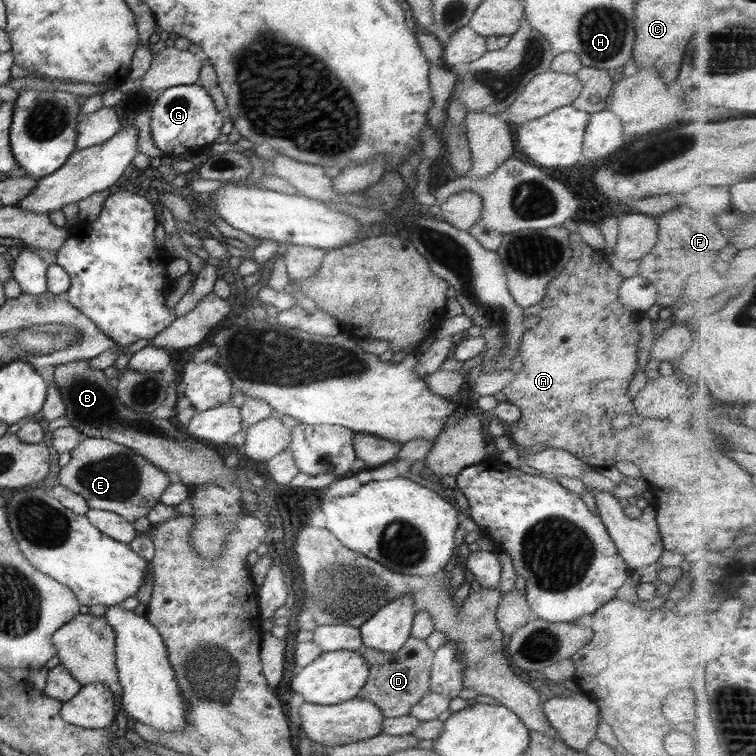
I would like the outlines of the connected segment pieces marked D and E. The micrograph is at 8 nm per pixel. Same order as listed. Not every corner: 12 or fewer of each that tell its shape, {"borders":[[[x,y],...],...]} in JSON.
{"borders":[[[409,636],[400,650],[362,646],[368,675],[355,698],[383,718],[428,693],[434,652]],[[83,438],[57,483],[133,523],[169,486],[125,446]]]}

